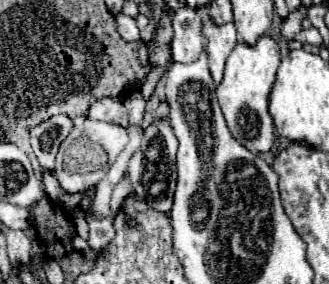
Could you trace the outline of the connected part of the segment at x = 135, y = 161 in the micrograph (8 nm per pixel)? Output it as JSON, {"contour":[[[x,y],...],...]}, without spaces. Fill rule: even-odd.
{"contour":[[[158,120],[144,130],[142,146],[130,160],[130,182],[138,198],[144,198],[150,206],[160,212],[168,212],[172,208],[174,188],[176,188],[176,146],[178,140],[170,128],[168,120]]]}

